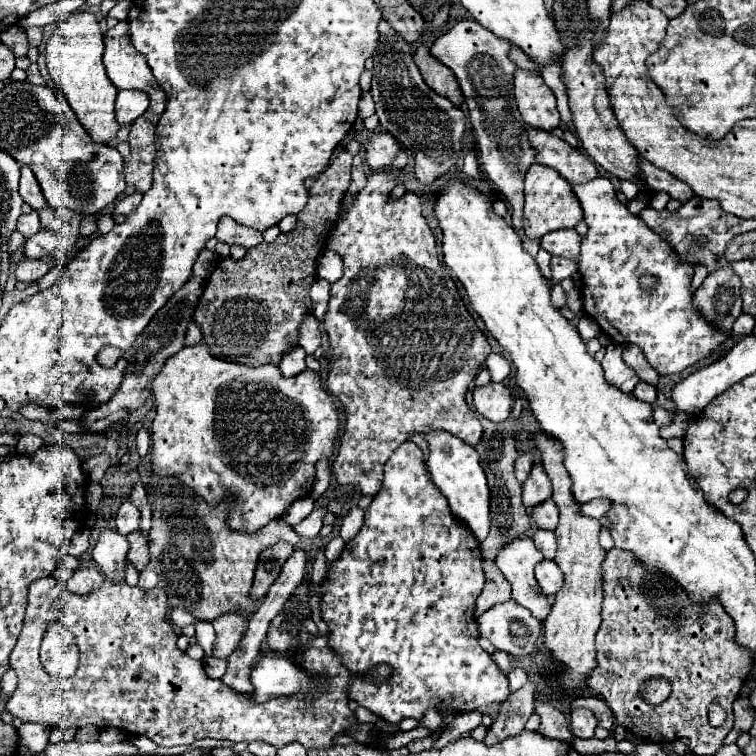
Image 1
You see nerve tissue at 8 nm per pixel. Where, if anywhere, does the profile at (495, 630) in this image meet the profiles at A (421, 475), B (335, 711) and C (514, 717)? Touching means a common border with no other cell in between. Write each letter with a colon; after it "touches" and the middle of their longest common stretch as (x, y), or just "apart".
A: touches (477, 627)
B: apart
C: apart

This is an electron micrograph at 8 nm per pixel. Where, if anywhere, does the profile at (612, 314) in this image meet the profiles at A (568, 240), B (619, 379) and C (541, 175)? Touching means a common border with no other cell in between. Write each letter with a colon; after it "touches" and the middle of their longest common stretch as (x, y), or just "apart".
A: touches (580, 248)
B: touches (616, 342)
C: touches (578, 202)

